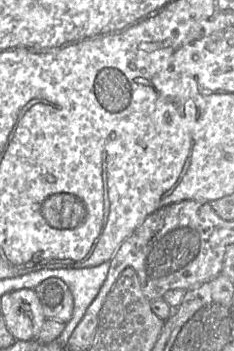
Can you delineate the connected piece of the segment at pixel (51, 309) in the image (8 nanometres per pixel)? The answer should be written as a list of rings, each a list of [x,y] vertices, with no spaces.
[[[51,277],[42,281],[35,289],[44,315],[67,323],[72,315],[74,300],[67,284],[60,278]]]

